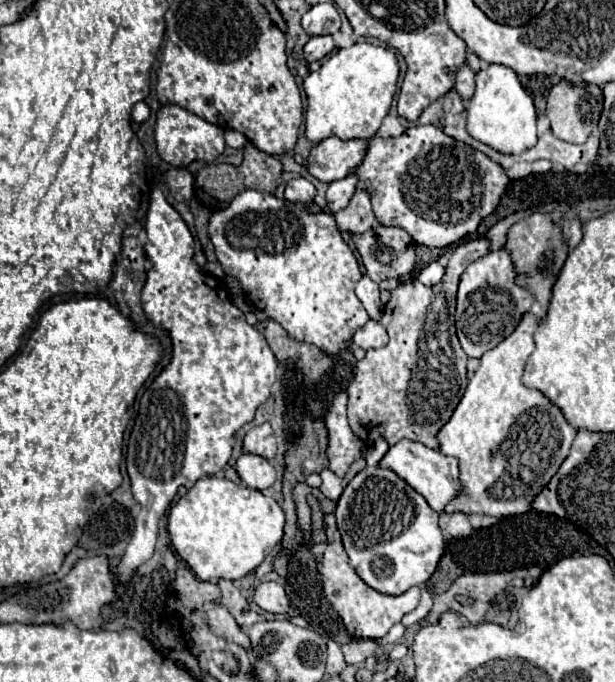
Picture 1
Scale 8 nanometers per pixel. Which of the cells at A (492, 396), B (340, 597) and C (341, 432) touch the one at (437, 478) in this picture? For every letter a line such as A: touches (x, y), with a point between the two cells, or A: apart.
A: touches (458, 477)
B: apart
C: apart

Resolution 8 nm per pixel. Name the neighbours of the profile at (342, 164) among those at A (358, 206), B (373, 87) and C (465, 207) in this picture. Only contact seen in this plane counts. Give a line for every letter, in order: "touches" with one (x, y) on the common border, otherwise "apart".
A: apart
B: touches (341, 138)
C: touches (362, 157)

